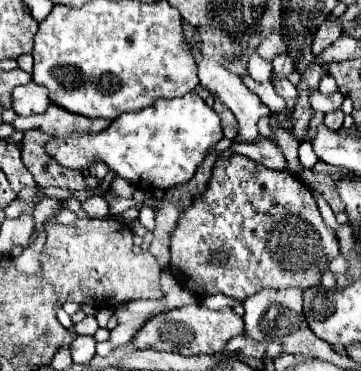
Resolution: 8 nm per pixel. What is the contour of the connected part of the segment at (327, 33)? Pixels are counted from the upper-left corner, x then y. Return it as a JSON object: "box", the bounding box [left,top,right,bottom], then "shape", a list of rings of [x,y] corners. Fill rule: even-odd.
{"box":[312,21,342,55],"shape":[[[326,21],[314,35],[314,43],[312,43],[312,53],[320,55],[326,47],[330,47],[338,37],[342,35],[342,31],[338,27],[334,27],[330,21]]]}

